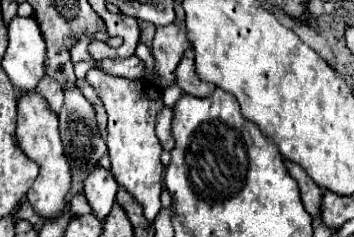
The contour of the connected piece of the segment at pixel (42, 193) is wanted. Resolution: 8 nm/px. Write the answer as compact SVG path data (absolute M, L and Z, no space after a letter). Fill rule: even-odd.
M20 92L18 96L16 142L20 150L40 166L40 174L26 194L28 202L44 220L56 218L66 206L66 194L70 190L70 168L64 156L60 134L58 134L58 116L52 112L46 98L40 96L38 92Z

